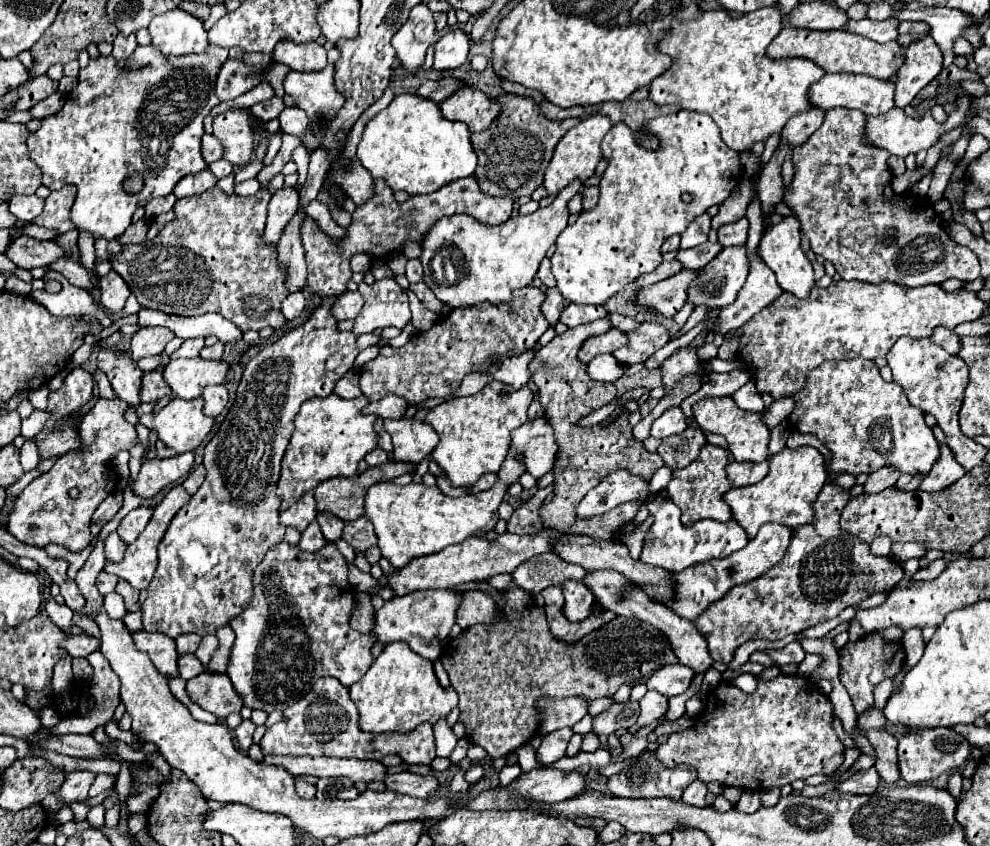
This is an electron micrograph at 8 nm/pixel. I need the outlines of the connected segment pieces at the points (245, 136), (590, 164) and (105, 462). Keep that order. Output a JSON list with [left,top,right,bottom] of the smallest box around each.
[[214,110,254,166],[544,114,610,196],[8,398,138,552]]

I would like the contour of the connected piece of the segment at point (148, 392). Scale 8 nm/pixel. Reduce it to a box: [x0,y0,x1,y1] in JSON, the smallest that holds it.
[140,370,172,402]

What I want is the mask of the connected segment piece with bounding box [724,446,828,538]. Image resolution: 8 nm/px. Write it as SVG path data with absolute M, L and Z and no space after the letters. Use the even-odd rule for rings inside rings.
M800 446L796 450L782 448L770 458L770 470L762 482L752 486L732 488L724 494L726 504L732 508L732 518L748 532L748 538L754 538L758 528L766 522L778 522L790 528L808 524L812 520L812 502L816 500L822 486L828 482L826 460L812 446Z

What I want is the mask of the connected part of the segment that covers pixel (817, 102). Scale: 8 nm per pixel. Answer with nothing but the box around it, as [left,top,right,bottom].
[810,74,894,116]

